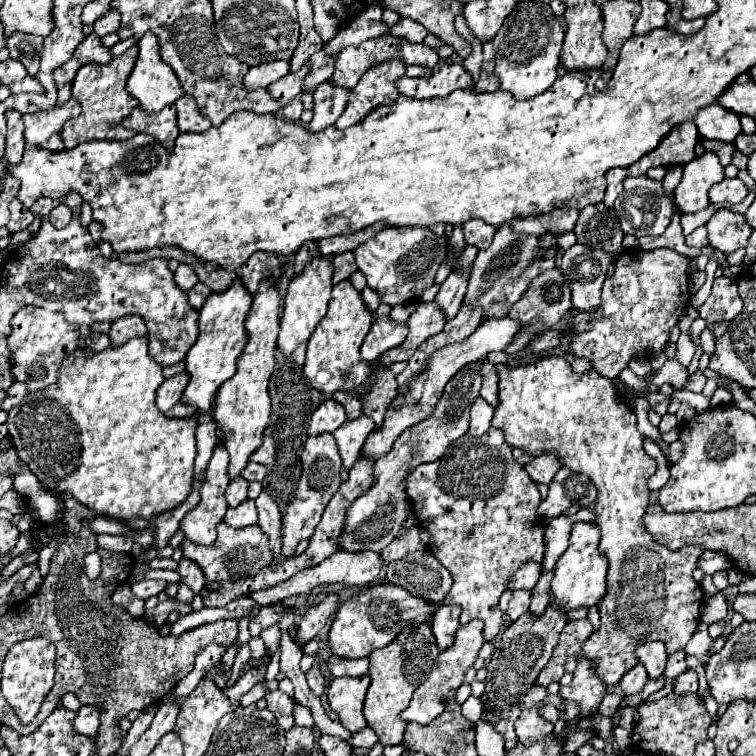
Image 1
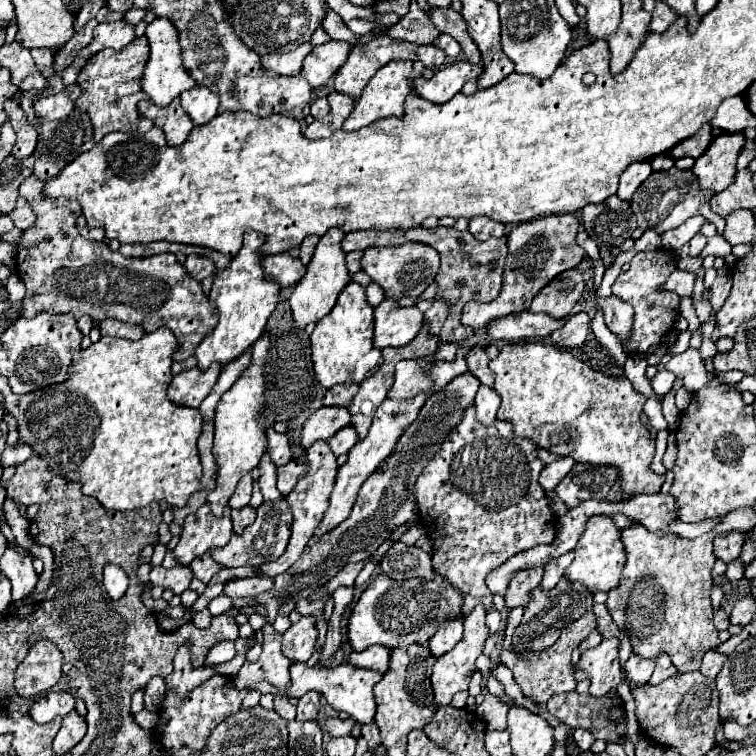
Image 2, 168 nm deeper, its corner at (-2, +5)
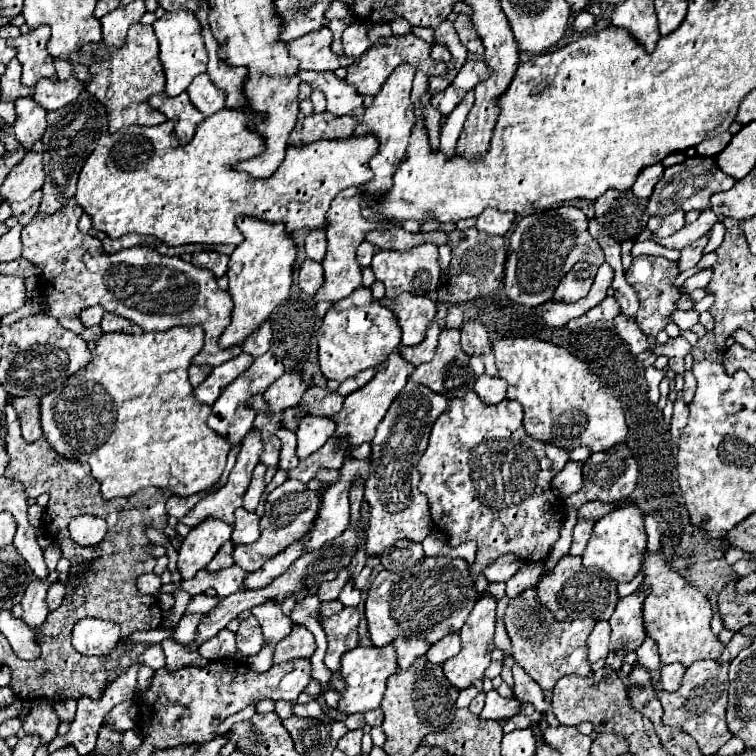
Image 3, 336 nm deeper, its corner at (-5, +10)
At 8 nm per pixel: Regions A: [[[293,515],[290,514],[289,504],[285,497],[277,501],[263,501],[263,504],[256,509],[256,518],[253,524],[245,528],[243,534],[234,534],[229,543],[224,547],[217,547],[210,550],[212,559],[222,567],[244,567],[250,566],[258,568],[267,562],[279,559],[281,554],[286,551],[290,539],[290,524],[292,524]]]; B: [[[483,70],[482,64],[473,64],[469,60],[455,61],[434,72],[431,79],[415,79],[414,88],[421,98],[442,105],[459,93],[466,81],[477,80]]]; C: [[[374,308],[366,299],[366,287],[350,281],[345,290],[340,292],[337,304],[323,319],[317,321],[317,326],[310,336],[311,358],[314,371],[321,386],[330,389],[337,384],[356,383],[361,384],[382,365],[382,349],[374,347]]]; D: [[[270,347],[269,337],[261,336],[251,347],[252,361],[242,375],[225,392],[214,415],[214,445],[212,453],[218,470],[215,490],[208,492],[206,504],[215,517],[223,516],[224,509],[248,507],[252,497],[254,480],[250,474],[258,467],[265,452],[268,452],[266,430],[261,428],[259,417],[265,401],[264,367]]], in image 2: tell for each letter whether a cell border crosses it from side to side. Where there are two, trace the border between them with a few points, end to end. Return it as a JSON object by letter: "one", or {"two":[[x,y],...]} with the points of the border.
{"A":"one","B":"one","C":"one","D":{"two":[[249,473],[237,483],[230,496],[228,505]]}}

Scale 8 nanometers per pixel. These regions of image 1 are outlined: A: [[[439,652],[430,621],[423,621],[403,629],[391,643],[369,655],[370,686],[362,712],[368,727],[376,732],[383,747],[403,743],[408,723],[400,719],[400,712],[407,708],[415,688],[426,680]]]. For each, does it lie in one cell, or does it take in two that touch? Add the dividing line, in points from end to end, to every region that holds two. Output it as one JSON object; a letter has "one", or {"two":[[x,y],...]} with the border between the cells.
{"A":"one"}

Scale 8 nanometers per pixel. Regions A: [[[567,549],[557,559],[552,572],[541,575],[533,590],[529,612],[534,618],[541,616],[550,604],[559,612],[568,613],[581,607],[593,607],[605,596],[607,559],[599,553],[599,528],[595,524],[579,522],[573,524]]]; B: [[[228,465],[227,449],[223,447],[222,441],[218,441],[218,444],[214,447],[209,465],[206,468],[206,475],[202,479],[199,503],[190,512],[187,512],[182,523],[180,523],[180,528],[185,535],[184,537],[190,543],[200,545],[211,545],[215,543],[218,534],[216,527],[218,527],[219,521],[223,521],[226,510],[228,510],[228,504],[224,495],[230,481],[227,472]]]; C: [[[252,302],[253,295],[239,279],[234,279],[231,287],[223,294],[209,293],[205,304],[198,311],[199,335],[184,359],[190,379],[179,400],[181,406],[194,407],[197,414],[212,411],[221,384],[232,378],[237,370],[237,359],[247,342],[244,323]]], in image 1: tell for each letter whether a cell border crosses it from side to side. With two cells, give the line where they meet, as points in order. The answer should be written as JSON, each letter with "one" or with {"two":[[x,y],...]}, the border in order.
{"A":{"two":[[553,571],[549,584],[549,601],[551,603]]},"B":"one","C":"one"}

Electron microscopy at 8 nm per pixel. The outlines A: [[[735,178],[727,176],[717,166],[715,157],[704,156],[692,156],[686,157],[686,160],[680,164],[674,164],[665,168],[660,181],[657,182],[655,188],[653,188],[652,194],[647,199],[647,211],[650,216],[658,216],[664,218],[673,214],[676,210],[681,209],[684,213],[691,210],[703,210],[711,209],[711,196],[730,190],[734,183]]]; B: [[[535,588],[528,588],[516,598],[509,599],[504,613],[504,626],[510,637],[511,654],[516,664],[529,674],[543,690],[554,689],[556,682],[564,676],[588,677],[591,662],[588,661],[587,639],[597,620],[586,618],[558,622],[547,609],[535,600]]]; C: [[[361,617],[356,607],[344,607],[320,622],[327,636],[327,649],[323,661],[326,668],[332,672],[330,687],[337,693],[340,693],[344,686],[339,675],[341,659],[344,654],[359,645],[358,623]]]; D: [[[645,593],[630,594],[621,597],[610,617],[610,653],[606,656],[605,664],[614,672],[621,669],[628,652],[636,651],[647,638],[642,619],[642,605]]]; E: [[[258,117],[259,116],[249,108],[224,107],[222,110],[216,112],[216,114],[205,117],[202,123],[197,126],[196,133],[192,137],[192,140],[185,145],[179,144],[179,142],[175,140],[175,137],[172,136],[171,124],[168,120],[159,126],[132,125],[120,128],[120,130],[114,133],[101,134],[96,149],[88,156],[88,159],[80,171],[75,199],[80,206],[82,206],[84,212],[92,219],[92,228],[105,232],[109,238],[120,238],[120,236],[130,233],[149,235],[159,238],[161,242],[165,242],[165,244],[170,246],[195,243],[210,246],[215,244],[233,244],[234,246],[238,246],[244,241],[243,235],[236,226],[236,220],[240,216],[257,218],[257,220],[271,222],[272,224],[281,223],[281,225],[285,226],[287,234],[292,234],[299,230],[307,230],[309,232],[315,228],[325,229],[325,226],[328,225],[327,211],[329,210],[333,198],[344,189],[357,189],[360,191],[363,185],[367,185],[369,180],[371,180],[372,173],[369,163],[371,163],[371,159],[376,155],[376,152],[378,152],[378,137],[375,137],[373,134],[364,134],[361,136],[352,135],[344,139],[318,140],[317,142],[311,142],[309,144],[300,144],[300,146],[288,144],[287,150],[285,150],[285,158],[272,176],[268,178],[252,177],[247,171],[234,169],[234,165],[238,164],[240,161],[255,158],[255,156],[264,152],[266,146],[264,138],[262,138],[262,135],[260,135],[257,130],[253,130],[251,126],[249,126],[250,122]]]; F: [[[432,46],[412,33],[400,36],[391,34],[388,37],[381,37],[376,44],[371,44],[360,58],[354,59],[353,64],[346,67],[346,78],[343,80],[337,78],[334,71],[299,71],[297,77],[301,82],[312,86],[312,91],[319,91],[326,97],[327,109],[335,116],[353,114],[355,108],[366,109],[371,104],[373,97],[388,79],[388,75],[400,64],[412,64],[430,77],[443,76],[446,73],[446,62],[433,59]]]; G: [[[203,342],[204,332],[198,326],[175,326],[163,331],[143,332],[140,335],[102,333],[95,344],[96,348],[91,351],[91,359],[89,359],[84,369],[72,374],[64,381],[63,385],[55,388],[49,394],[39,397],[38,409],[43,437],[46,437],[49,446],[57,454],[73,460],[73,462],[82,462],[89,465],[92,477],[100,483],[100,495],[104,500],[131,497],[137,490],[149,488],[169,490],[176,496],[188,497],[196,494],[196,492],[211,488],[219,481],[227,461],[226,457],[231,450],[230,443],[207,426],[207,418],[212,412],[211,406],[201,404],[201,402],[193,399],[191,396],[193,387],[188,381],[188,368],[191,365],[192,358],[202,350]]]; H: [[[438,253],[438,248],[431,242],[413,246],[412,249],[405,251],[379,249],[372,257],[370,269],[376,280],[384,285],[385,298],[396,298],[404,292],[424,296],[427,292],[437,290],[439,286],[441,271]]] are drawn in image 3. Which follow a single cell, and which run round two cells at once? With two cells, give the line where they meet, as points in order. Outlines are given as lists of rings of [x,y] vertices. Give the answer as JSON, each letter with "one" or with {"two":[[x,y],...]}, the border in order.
{"A":"one","B":"one","C":"one","D":"one","E":"one","F":{"two":[[343,80],[358,93],[367,94],[372,97]]},"G":"one","H":"one"}

